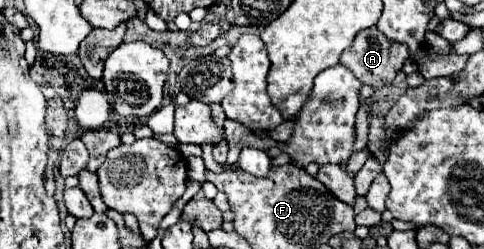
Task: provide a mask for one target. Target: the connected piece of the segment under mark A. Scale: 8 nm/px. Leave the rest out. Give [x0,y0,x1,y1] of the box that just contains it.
[340,27,410,89]

